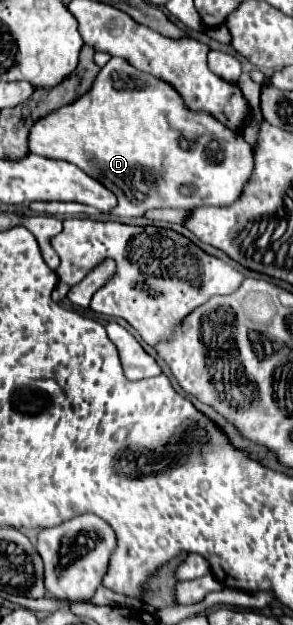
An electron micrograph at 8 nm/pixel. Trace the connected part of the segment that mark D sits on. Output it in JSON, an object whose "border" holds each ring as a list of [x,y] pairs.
{"border":[[[111,58],[99,72],[95,86],[71,106],[63,106],[41,118],[31,128],[29,150],[33,154],[65,160],[99,182],[103,182],[119,200],[113,214],[117,216],[143,216],[153,208],[197,208],[197,206],[231,206],[243,194],[243,186],[251,180],[253,158],[247,143],[253,148],[259,134],[259,124],[249,126],[241,134],[231,134],[221,122],[207,114],[191,114],[179,94],[141,70],[135,70],[121,58]]]}

